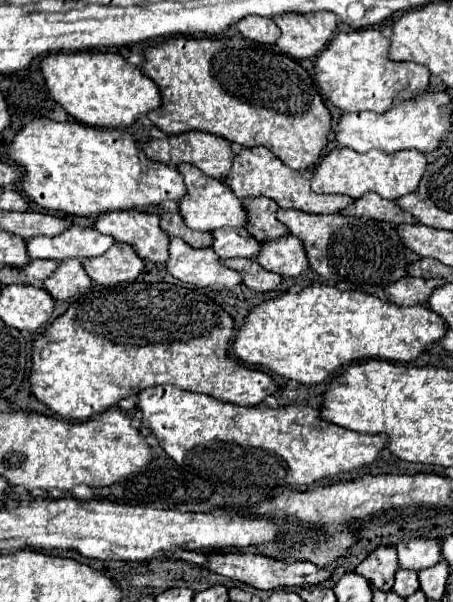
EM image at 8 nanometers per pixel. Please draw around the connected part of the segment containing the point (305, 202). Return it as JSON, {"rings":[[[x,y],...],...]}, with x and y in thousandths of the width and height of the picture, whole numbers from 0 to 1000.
{"rings":[[[558,243],[558,246],[536,246],[536,249],[528,249],[528,252],[519,256],[519,262],[514,262],[514,279],[510,279],[510,286],[506,286],[488,302],[501,306],[523,329],[589,326],[589,329],[607,332],[620,346],[651,346],[651,349],[691,352],[691,355],[704,355],[709,346],[748,349],[748,352],[753,352],[766,339],[779,336],[770,326],[757,326],[757,322],[695,322],[695,319],[687,319],[682,299],[678,299],[664,286],[625,276],[625,269],[616,269],[616,266],[611,266],[589,246],[581,246],[581,243]]]}

